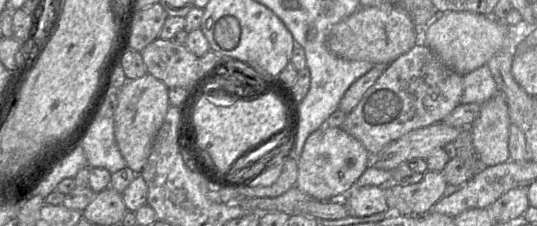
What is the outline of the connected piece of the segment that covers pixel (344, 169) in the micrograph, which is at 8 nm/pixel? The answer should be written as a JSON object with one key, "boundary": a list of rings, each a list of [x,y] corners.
{"boundary":[[[320,128],[309,135],[298,160],[296,187],[318,201],[339,200],[370,166],[370,154],[341,128]]]}

